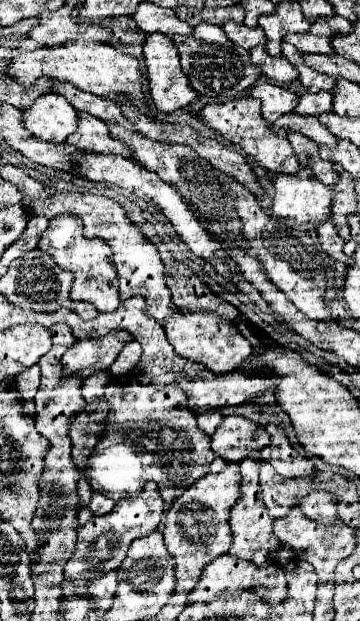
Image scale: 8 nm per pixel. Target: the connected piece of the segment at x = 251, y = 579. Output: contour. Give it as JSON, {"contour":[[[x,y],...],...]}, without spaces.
{"contour":[[[222,555],[216,561],[212,561],[210,565],[206,565],[196,589],[192,593],[188,593],[188,601],[190,603],[212,601],[214,597],[232,595],[232,593],[242,591],[242,589],[252,589],[262,601],[266,601],[270,605],[278,605],[278,601],[286,599],[286,575],[284,575],[284,569],[280,565],[276,565],[276,563],[268,565],[266,569],[256,569],[248,561],[238,561],[236,557]]]}

